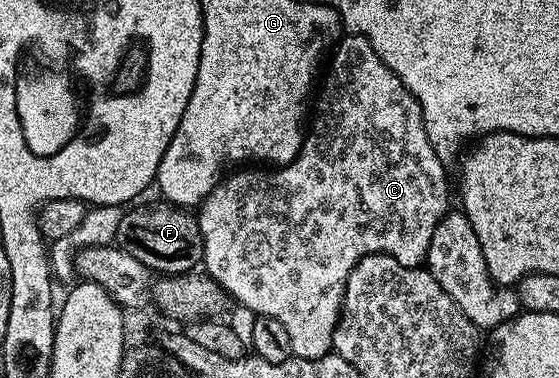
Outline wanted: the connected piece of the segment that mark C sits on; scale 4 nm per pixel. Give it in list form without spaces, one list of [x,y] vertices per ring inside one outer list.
[[[346,34],[332,48],[328,63],[329,72],[325,75],[325,88],[322,89],[321,96],[319,96],[320,91],[316,96],[317,116],[314,119],[312,116],[311,130],[306,134],[300,153],[290,163],[270,170],[273,171],[270,175],[264,175],[261,171],[237,171],[234,175],[226,174],[213,186],[211,193],[201,202],[196,212],[197,224],[201,230],[199,255],[203,260],[204,274],[214,279],[234,304],[253,310],[256,316],[266,315],[275,317],[275,321],[280,321],[291,337],[294,356],[309,359],[321,358],[333,351],[333,331],[337,327],[337,319],[341,315],[341,303],[345,299],[345,282],[357,262],[369,254],[385,254],[399,261],[401,265],[421,267],[425,262],[427,249],[431,245],[432,233],[451,207],[449,183],[445,180],[446,164],[437,156],[427,137],[421,106],[403,85],[401,78],[391,69],[387,69],[379,53],[371,49],[371,45],[362,35]]]

